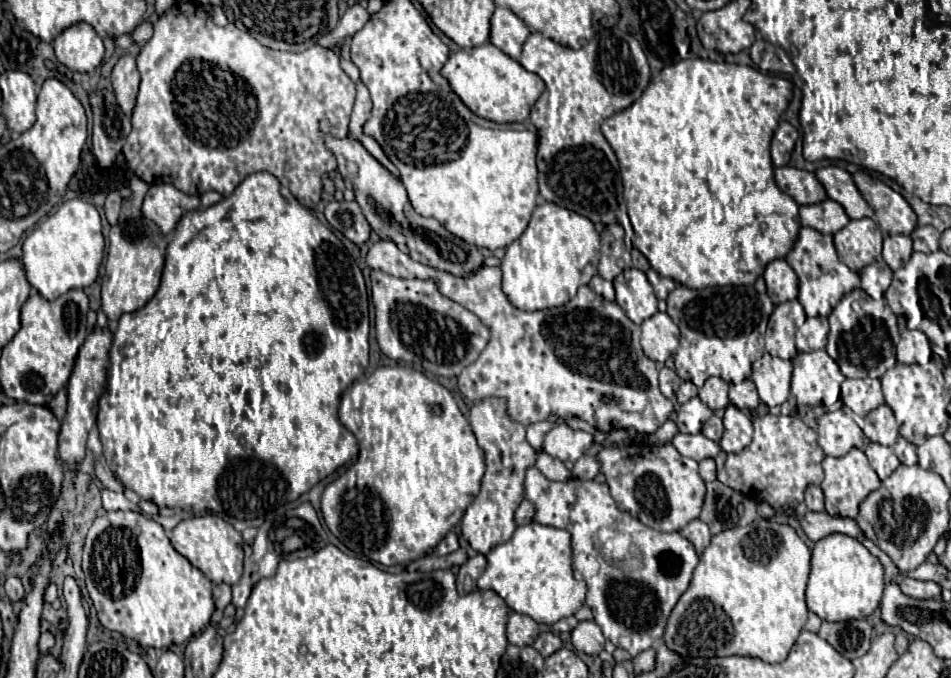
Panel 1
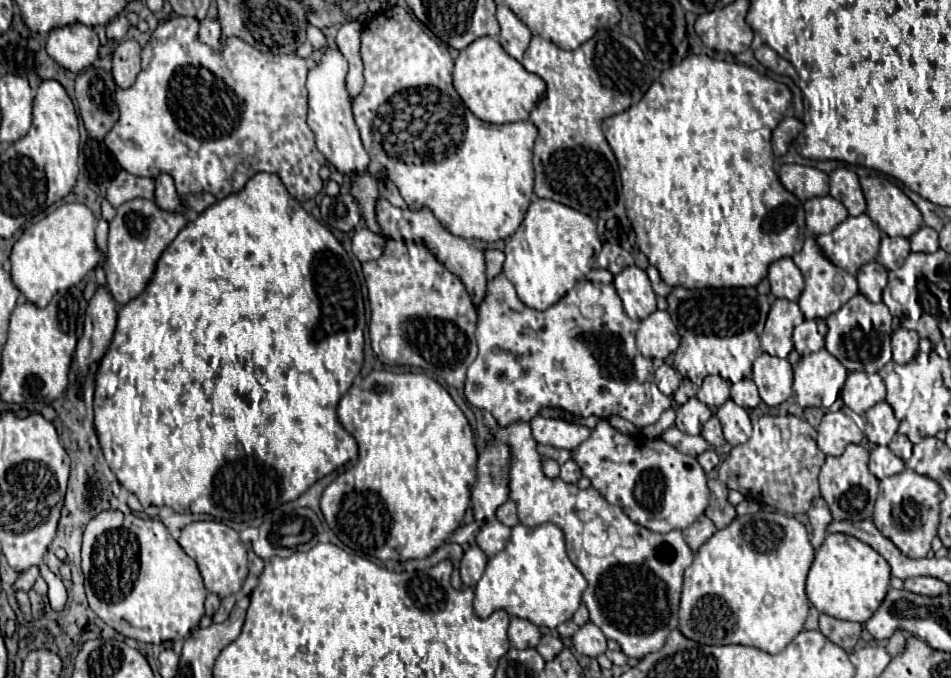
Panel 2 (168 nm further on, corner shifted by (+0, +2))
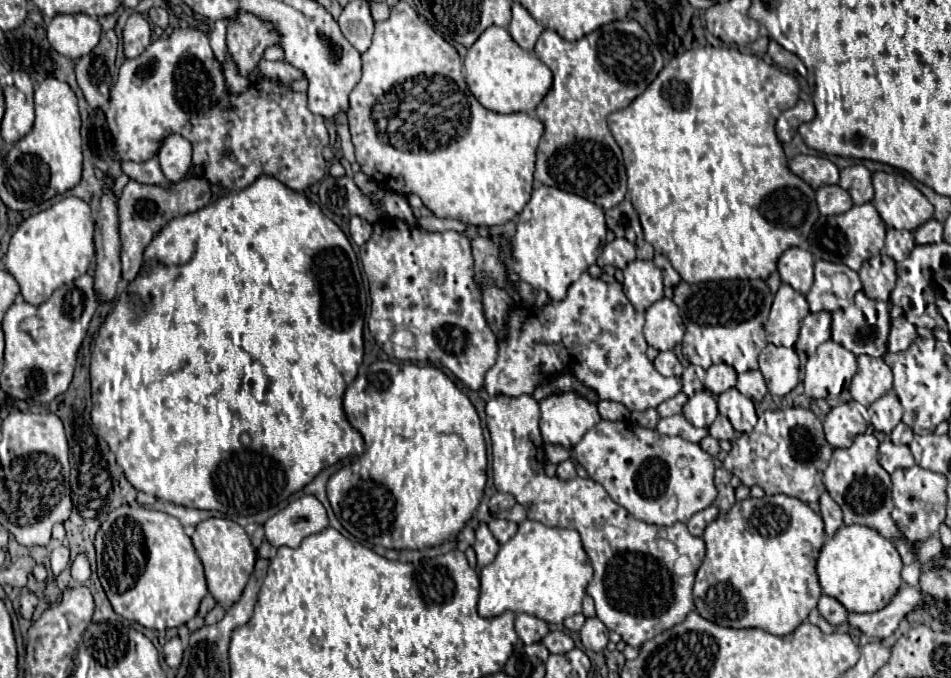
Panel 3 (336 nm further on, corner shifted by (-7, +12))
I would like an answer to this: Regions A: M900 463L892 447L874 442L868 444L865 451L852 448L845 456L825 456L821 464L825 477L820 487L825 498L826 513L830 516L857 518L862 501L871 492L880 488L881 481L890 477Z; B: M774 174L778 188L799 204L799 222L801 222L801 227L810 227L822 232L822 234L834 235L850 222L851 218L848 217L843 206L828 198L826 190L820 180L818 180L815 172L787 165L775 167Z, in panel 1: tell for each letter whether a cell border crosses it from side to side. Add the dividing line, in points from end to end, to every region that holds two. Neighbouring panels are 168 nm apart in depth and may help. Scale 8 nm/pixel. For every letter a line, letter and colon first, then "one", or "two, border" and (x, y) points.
A: two, border (865, 451), (868, 463), (880, 481)
B: two, border (827, 198), (816, 203), (799, 205)

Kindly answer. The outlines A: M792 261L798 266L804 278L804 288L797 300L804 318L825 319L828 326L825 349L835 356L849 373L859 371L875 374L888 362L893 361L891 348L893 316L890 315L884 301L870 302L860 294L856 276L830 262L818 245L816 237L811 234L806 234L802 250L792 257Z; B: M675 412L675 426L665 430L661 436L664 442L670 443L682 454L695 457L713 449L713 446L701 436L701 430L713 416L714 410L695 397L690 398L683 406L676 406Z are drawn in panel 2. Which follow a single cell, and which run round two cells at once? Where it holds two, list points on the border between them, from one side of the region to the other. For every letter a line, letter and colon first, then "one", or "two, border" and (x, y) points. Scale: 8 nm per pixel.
A: two, border (858, 293), (850, 297), (825, 319)
B: two, border (674, 426), (681, 431), (700, 435)

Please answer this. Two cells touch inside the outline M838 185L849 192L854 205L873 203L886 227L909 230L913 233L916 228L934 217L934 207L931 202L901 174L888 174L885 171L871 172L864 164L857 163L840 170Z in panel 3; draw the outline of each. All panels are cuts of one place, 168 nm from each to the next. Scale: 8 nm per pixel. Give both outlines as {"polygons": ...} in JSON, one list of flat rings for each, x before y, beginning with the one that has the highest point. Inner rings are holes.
{"polygons":[[[857,163,840,170,838,185,849,192,854,205,872,203,874,198,874,186,872,173,862,163]],[[885,171,872,173,875,209,886,227,911,233,934,217,934,207,905,176]]]}

